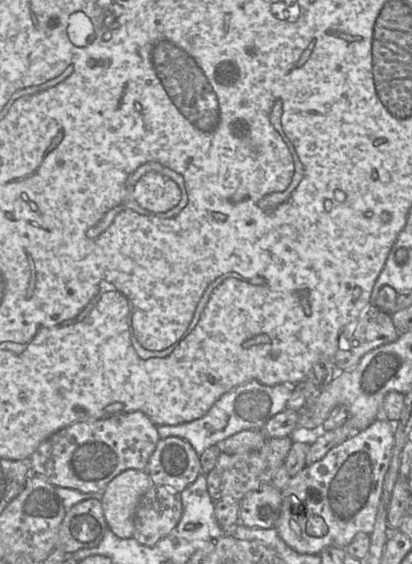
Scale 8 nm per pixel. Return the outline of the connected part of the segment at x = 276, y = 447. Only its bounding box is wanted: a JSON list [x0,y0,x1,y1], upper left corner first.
[207,436,292,501]

